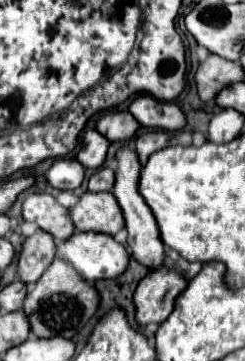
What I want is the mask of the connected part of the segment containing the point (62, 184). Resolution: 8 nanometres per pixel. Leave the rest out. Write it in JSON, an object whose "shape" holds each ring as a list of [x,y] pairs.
{"shape":[[[58,159],[46,171],[46,179],[56,189],[76,189],[84,181],[84,167],[76,159]]]}

